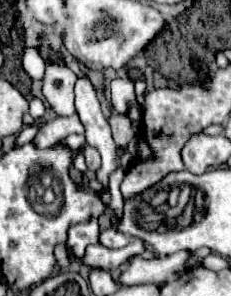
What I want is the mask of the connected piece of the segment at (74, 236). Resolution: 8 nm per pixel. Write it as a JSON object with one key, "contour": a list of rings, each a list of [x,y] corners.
{"contour":[[[91,217],[85,223],[73,225],[69,229],[69,239],[67,239],[67,247],[71,249],[71,253],[75,257],[83,257],[87,245],[99,243],[99,221],[97,217]]]}

